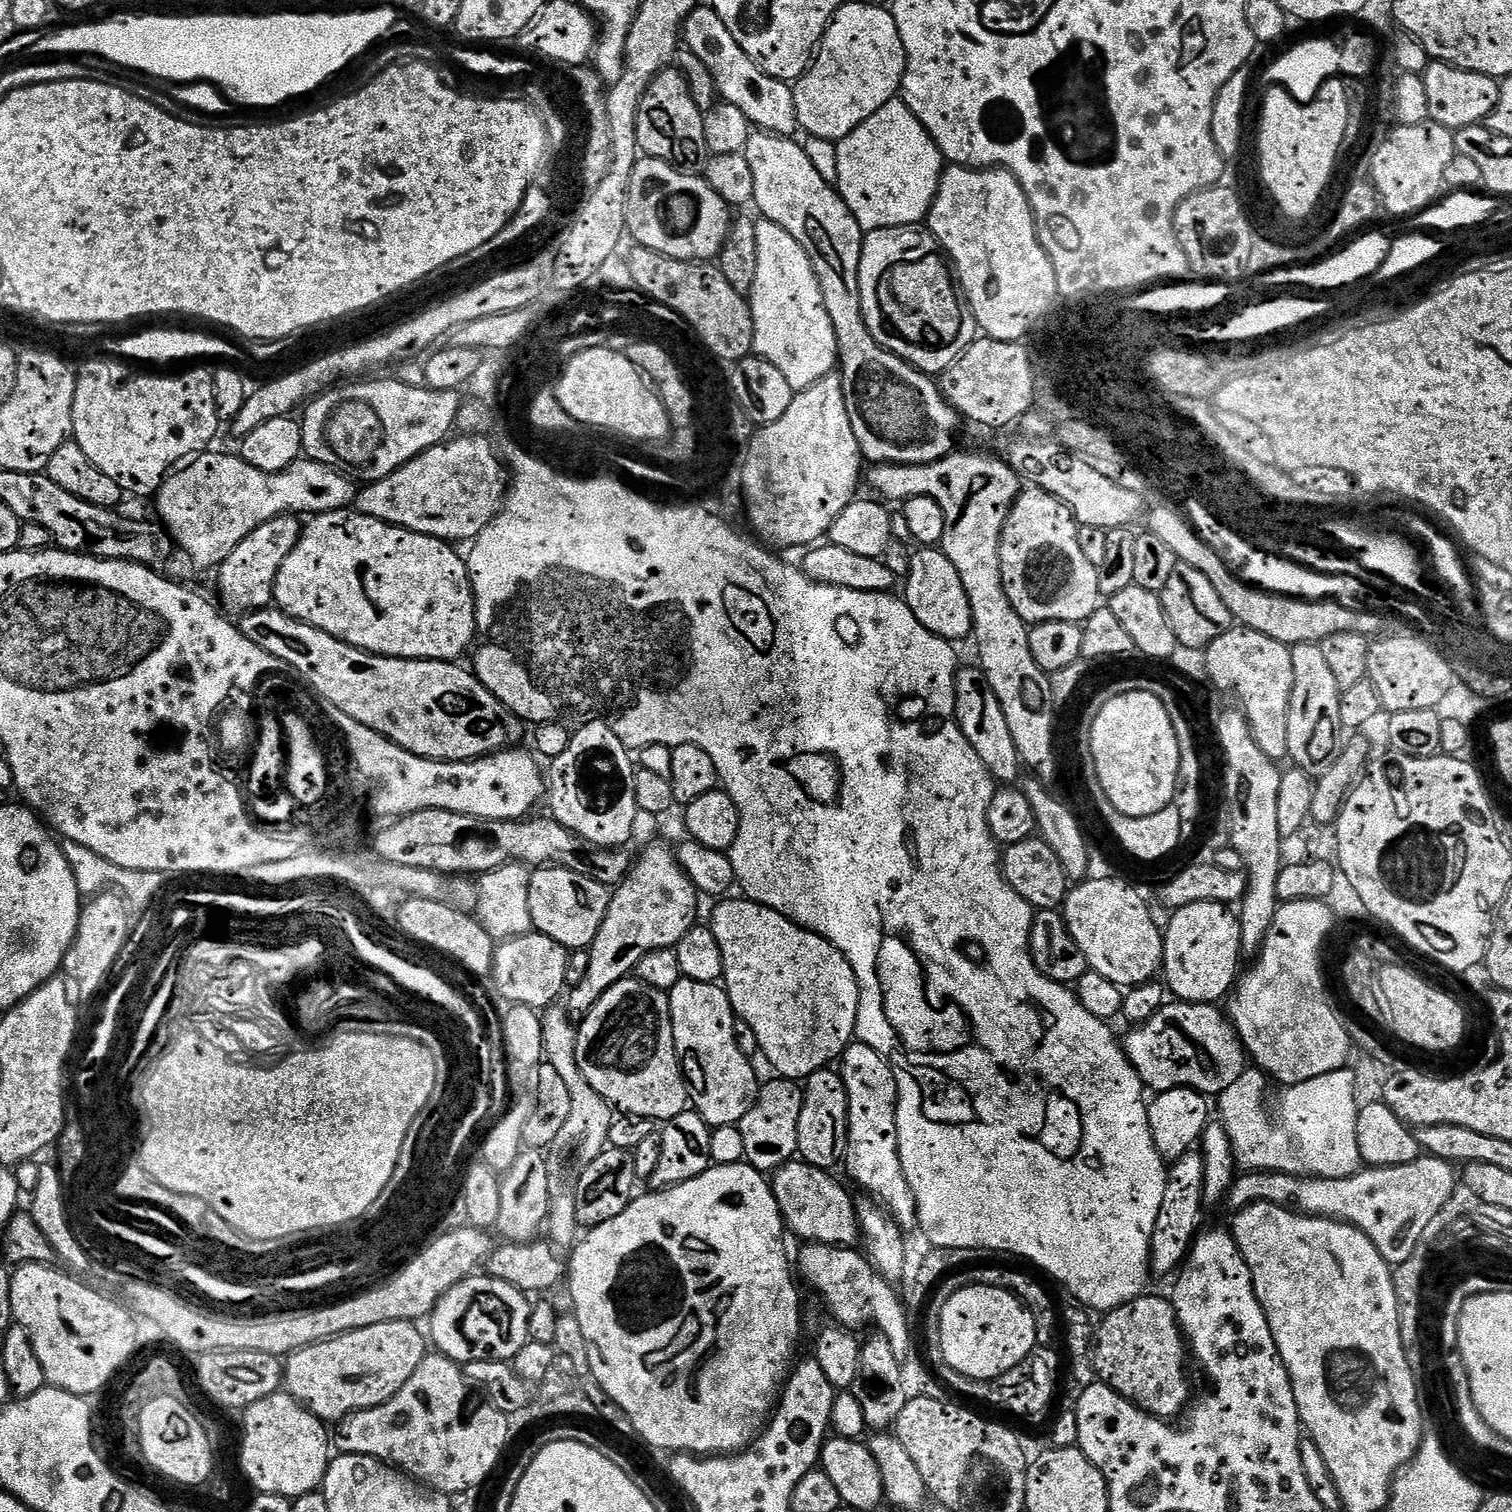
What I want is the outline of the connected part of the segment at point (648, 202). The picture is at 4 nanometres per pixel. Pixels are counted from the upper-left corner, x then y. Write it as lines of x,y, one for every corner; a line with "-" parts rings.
640,158
636,161
629,180
625,218
627,231
636,239
639,247
649,248
658,254
676,256
679,260
711,261
719,257
724,236
728,233
730,220
729,217
724,217
723,210
725,211
719,194
708,185
707,179
696,174
685,174
661,160

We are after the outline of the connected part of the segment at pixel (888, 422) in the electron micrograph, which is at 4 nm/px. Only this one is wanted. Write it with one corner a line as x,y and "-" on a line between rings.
759,130
753,131
751,138
746,142
742,155
746,158
746,162
750,162
750,170
754,174
754,208
760,211
759,215
765,220
774,222
778,226
782,226
782,230
786,230
790,234
790,238
794,238
794,242
798,242
798,246
802,246
802,250
806,250
806,254
812,260
814,266
814,274
818,278
818,286
822,294
822,302
826,302
826,314
830,314
830,322
834,322
834,334
838,342
838,371
842,378
842,390
846,394
846,414
850,414
850,426
854,426
854,438
858,438
858,446
860,454
865,461
871,462
873,465
878,464
929,464
935,460
941,460
942,457
949,455
953,451
952,443
956,440
956,427
962,424
962,417
948,400
940,392
940,385
929,373
920,372
912,364
907,364
902,358
898,358
890,350
886,350
874,337
870,334
870,330
864,321
862,314
862,306
860,305
860,287
858,286
858,270
860,269
860,255
862,254
862,246
864,245
864,229
858,226
858,222
854,218
854,214
850,210
850,206
846,206
846,202
841,198
839,192
830,183
829,177
822,171
821,165
817,163
813,157
806,154
803,143
797,142
795,139
787,136
776,136
772,132
762,132

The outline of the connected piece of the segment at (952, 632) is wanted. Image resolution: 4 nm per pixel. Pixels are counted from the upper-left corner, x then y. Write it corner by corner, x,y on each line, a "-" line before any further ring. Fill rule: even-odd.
924,546
913,551
906,583
908,585
902,591
903,599
908,601
914,618
918,618
918,622
922,622
926,630
949,642
969,639
972,636
972,611
970,598
966,598
966,586
962,586
962,578
958,578
954,562
946,558
943,550
936,546

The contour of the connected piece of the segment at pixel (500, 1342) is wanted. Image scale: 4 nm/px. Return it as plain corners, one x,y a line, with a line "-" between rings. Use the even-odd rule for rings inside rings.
473,1274
468,1279
458,1282
458,1286
454,1286
442,1299
436,1304
436,1309
430,1313
430,1321
432,1320
432,1336
430,1332
430,1340
436,1343
435,1351
441,1356
450,1358
454,1363
461,1366
469,1364
470,1362
478,1362
479,1360
507,1360
509,1362
515,1361
518,1350
522,1350
522,1346
527,1344
530,1337
528,1334
528,1327
530,1326
530,1314
532,1313
532,1304
529,1297
523,1292
519,1292
514,1286
510,1286
506,1282
496,1280
493,1276
487,1274

